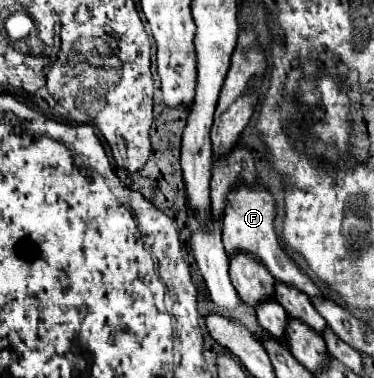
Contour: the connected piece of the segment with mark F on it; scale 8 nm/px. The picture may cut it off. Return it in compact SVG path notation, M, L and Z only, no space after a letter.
M240 184L238 190L232 190L232 194L228 194L228 208L226 208L226 218L222 226L222 242L228 256L240 254L240 252L252 254L252 258L256 258L260 264L268 268L274 280L280 280L286 286L292 286L308 294L310 300L322 298L318 286L282 250L278 236L274 232L274 200L260 184L254 184L254 186Z

